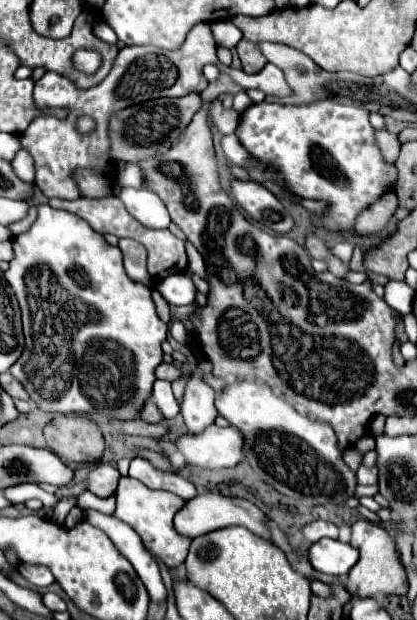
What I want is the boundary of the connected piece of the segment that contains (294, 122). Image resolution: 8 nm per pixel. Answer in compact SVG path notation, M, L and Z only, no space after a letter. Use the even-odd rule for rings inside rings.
M330 99L314 101L310 105L290 107L278 103L256 103L248 107L240 119L236 129L242 145L252 153L254 159L262 163L272 163L278 179L286 181L286 185L300 197L326 201L328 209L320 214L313 214L312 221L316 226L327 229L353 229L358 213L386 195L394 181L398 181L398 169L392 163L386 163L376 143L376 129L368 121L368 111L354 105L340 105Z

